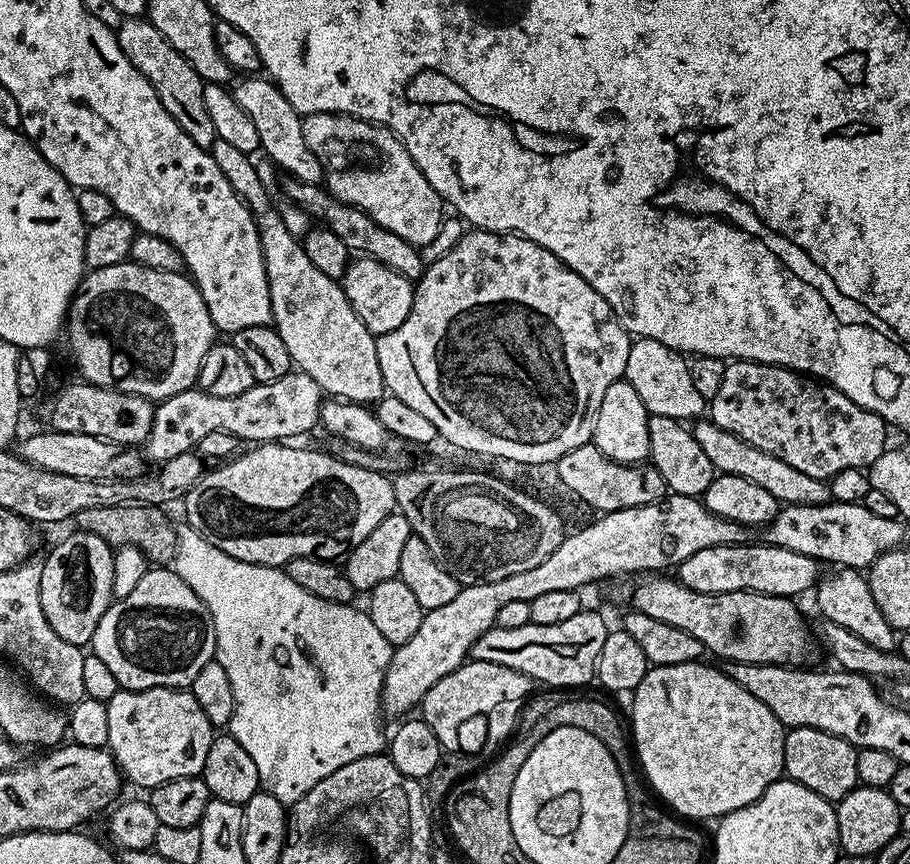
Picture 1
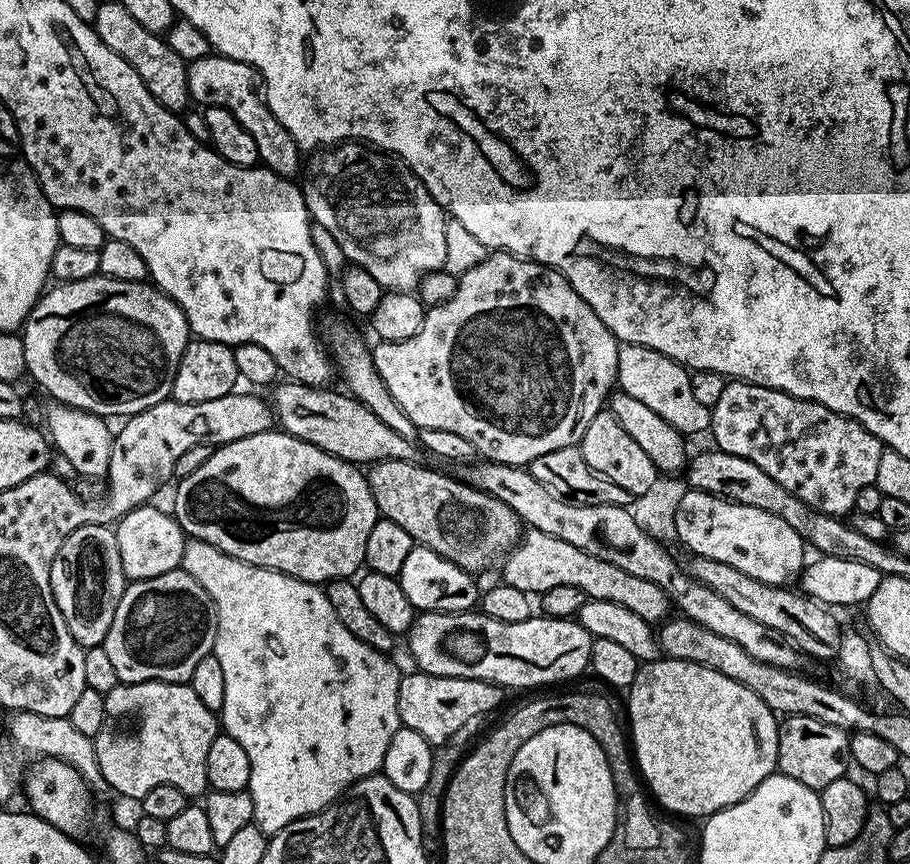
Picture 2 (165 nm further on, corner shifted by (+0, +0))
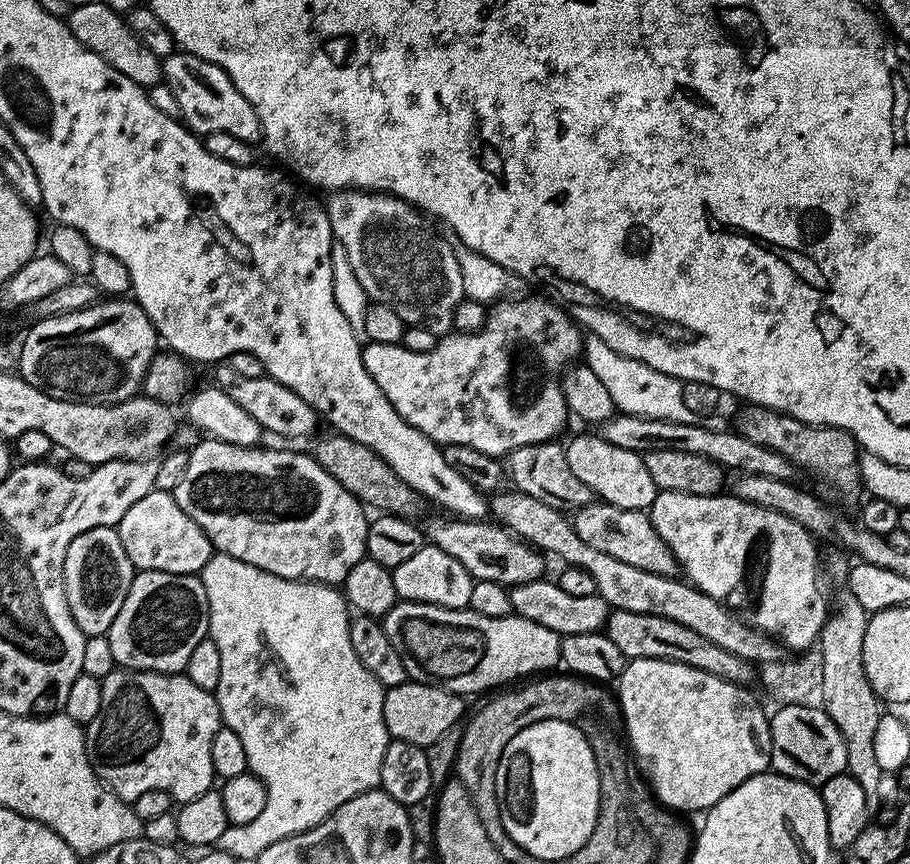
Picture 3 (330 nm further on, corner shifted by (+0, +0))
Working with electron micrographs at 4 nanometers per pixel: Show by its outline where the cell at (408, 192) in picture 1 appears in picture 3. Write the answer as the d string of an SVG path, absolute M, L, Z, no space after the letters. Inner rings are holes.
M336 190L329 196L332 197L326 200L326 207L335 243L346 250L354 278L358 278L365 296L375 303L390 306L409 325L424 323L433 332L433 337L451 333L454 310L458 302L465 299L462 270L458 270L458 258L454 258L451 243L447 239L444 241L427 224L429 221L419 208L397 196L371 190Z

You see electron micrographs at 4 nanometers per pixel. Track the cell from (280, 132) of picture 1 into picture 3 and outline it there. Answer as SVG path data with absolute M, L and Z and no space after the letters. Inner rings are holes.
M177 50L162 60L162 80L168 83L168 92L176 103L179 119L197 136L203 138L221 132L234 134L249 142L261 139L260 119L256 107L234 86L234 82L214 62L198 58L194 54Z

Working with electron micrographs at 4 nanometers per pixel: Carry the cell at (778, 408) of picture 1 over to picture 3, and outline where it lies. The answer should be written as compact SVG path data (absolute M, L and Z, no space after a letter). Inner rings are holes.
M745 403L744 409L736 416L735 431L741 432L750 442L758 442L786 458L797 469L817 476L824 484L837 488L840 492L852 492L861 487L858 445L849 432L841 428L829 428L807 424L785 412L776 412L772 408L763 408L757 404Z

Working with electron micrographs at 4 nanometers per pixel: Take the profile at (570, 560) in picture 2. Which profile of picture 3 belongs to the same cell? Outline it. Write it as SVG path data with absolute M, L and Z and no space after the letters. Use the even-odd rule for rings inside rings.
M448 514L439 515L430 517L425 524L422 524L427 543L433 548L450 554L450 558L458 558L458 562L466 566L473 581L485 580L511 586L539 580L545 575L545 557L509 532L507 527L496 522L488 524L487 519L466 520L453 518Z

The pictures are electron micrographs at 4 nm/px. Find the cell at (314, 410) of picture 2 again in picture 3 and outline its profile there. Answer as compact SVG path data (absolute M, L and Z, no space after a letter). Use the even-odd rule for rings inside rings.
M226 362L217 363L214 371L216 371L215 387L220 388L222 394L234 398L234 402L238 402L238 406L242 406L242 410L246 410L246 414L250 414L250 418L254 418L254 422L258 422L265 433L273 432L276 436L311 437L317 431L315 428L318 413L306 401L298 398L294 390L282 386L271 376L265 374L258 378L246 378Z

